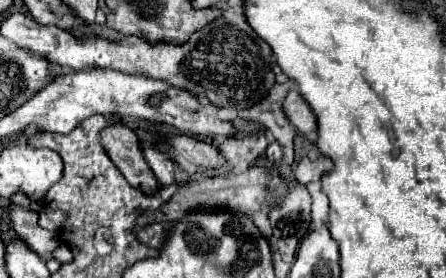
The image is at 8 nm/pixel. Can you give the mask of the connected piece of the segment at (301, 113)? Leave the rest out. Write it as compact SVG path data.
M291 88L289 96L285 98L285 112L289 116L289 120L305 134L317 134L317 116L313 112L313 108L303 100L303 96Z

